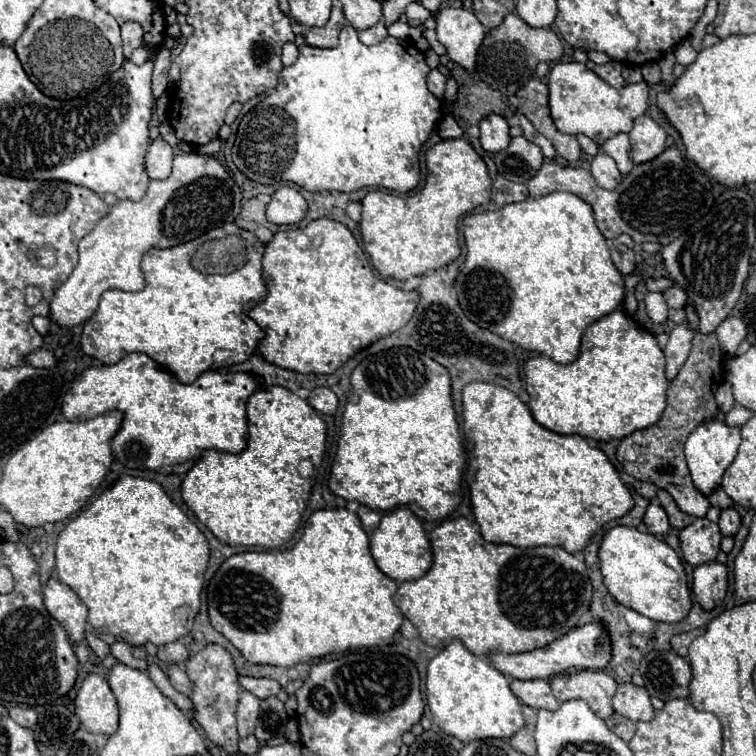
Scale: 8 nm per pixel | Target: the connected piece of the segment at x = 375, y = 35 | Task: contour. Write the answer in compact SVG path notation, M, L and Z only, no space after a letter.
M382 21L376 23L374 27L368 27L368 29L364 29L364 31L358 31L358 37L360 37L360 41L362 41L364 45L376 45L376 43L380 43L386 35L388 35L388 33L386 33L386 25L384 25Z

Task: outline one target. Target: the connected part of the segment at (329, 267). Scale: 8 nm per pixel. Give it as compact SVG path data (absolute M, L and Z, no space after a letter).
M316 219L304 229L280 231L266 243L262 271L268 295L252 311L250 319L260 325L266 333L258 343L262 357L282 369L296 373L334 373L352 355L368 347L370 343L398 331L412 317L418 293L402 291L386 281L380 281L368 263L368 257L352 237L346 225L330 219Z

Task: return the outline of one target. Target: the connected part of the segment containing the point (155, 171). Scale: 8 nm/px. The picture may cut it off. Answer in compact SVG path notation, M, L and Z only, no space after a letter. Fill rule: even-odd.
M156 139L150 143L148 153L146 153L146 173L150 179L166 179L172 171L172 157L174 157L174 149L164 141L164 139Z

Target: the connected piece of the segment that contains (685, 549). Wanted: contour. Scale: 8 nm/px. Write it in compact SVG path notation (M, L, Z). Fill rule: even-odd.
M696 519L692 525L684 527L680 531L680 549L692 567L710 563L716 559L720 551L720 541L722 533L716 523L704 519Z

